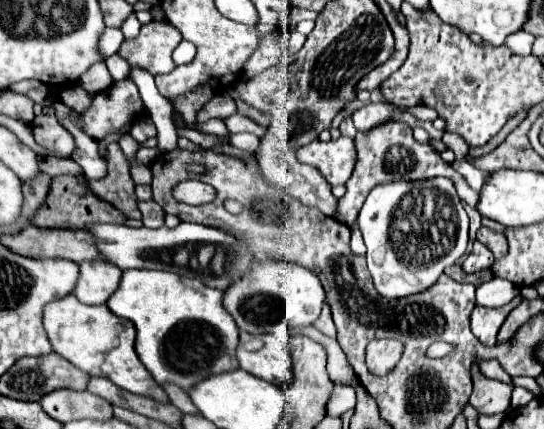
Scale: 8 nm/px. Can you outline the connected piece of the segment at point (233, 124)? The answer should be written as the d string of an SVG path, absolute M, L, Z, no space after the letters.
M232 114L232 116L224 118L224 124L226 124L230 134L234 134L234 132L252 132L252 134L256 134L260 138L266 132L264 126L256 124L254 120L250 120L250 118L242 116L242 114Z

